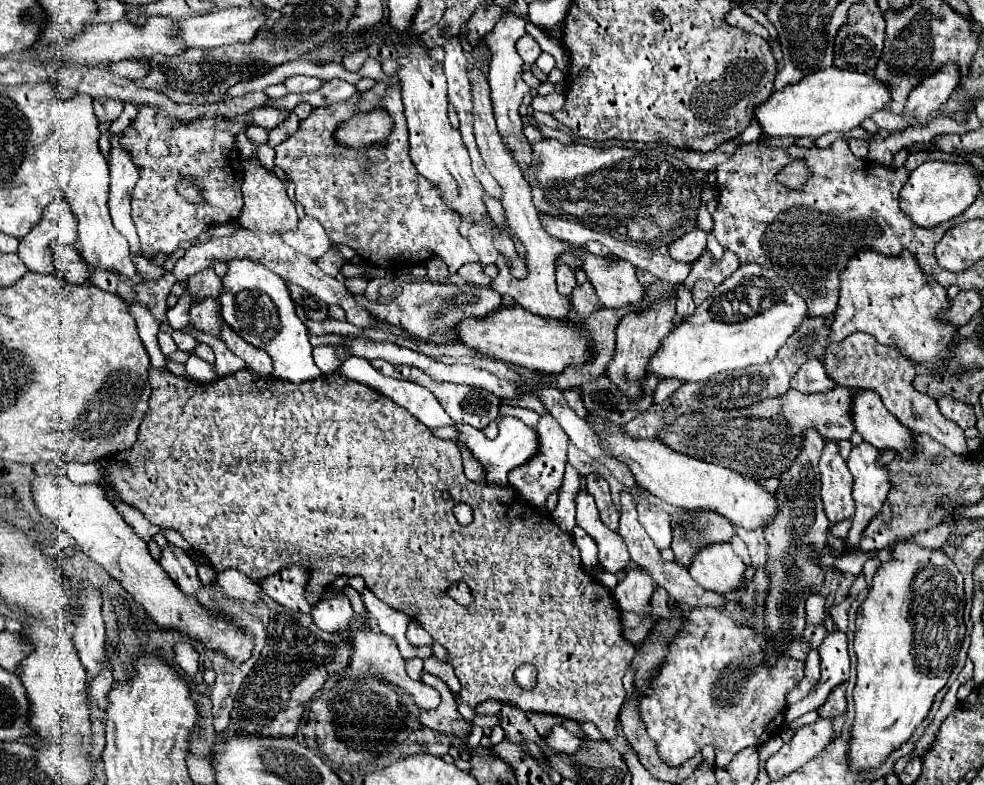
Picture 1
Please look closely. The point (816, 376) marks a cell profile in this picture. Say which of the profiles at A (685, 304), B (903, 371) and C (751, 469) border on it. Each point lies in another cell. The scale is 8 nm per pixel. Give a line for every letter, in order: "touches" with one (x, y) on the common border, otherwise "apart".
A: apart
B: touches (826, 373)
C: touches (812, 392)

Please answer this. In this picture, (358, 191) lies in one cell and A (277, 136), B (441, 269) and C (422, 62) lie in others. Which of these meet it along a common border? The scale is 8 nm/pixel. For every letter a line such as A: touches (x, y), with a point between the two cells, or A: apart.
A: touches (289, 136)
B: touches (442, 260)
C: touches (412, 159)

